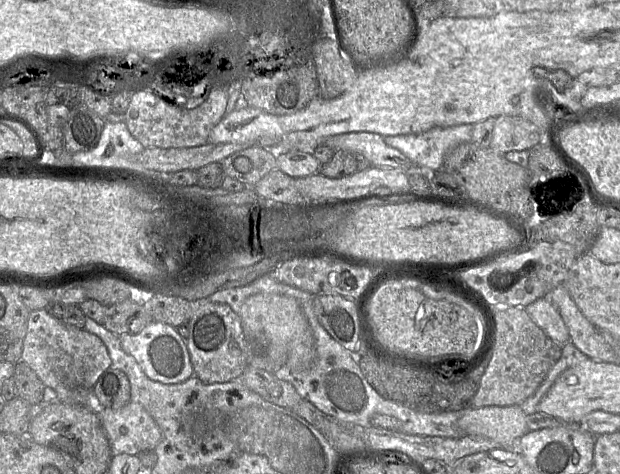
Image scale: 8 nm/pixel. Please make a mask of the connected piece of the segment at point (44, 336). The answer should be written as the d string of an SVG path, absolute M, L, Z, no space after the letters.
M45 309L29 313L21 361L37 374L45 386L54 390L92 389L112 364L105 344L97 335L67 325Z

